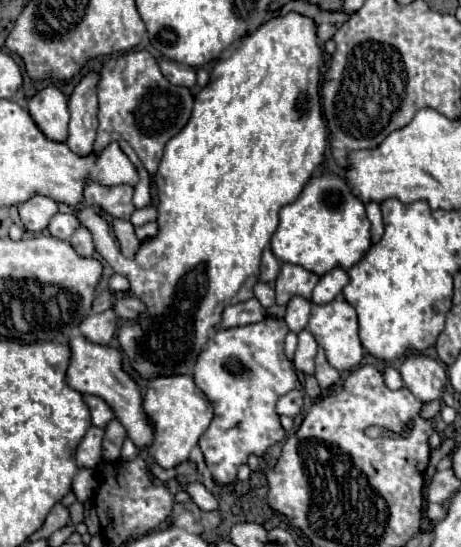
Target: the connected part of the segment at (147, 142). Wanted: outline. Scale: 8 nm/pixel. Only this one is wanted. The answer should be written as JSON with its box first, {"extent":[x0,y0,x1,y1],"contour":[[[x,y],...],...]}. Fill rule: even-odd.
{"extent":[93,50,193,174],"contour":[[[131,50],[103,64],[97,94],[99,130],[93,150],[101,150],[115,140],[127,140],[149,174],[155,174],[163,156],[163,146],[187,124],[191,116],[193,96],[189,88],[171,86],[147,50]]]}

